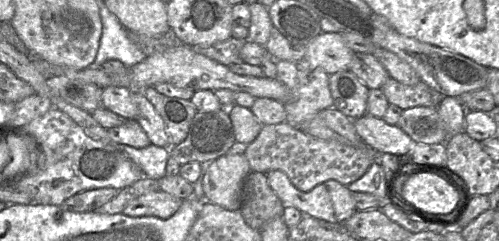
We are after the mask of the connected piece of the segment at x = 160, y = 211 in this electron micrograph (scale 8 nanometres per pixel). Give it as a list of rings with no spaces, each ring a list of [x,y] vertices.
[[[163,191],[144,194],[127,204],[122,213],[129,217],[154,216],[170,218],[181,206],[182,200]]]

